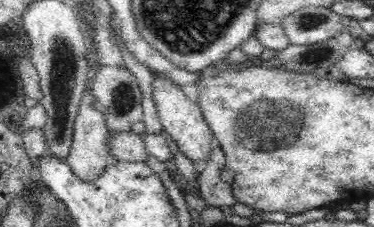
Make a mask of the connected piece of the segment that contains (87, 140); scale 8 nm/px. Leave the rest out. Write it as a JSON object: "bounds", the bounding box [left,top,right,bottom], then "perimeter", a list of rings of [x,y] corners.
{"bounds":[66,95,109,180],"perimeter":[[[84,95],[80,100],[80,109],[74,125],[74,141],[70,155],[66,159],[73,172],[82,180],[91,180],[102,174],[106,160],[109,159],[106,150],[108,128],[106,117],[94,111],[92,95]]]}

